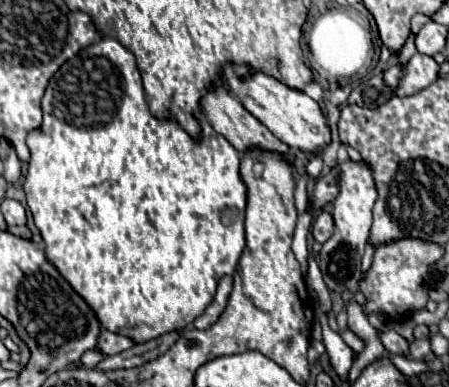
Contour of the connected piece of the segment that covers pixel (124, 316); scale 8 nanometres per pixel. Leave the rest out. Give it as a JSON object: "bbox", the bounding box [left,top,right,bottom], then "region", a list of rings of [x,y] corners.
{"bbox":[24,37,248,343],"region":[[[102,37],[92,45],[84,47],[76,57],[68,59],[58,69],[58,73],[52,75],[42,97],[42,113],[44,113],[42,127],[30,131],[26,139],[32,157],[28,163],[30,167],[24,181],[24,193],[28,207],[34,215],[34,223],[40,229],[42,239],[46,243],[48,261],[64,275],[64,279],[74,287],[74,291],[80,293],[86,299],[86,303],[98,313],[98,319],[102,321],[104,329],[110,329],[114,333],[126,333],[128,337],[134,337],[136,343],[150,341],[154,337],[160,337],[162,333],[168,333],[170,329],[182,329],[184,325],[192,323],[202,313],[202,309],[206,309],[206,305],[210,305],[210,301],[214,299],[218,279],[222,275],[234,273],[242,249],[246,247],[244,211],[248,191],[240,177],[240,153],[230,145],[230,141],[224,135],[212,129],[212,125],[206,121],[206,117],[202,117],[202,113],[196,113],[196,119],[202,129],[200,139],[188,135],[176,119],[154,117],[144,97],[144,87],[134,55],[126,47],[122,47],[120,41],[114,37]]]}

